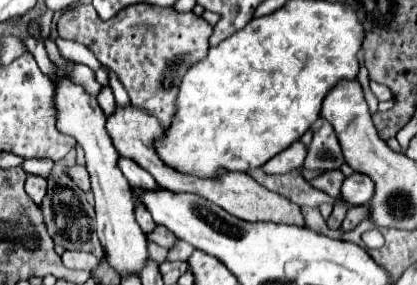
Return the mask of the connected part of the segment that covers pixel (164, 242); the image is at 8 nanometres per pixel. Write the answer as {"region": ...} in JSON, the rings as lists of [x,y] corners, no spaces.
{"region":[[[157,226],[155,232],[151,232],[151,236],[147,236],[147,240],[155,242],[155,244],[159,244],[163,248],[173,248],[175,242],[177,242],[175,234],[173,232],[167,232],[167,228],[163,228],[163,226]]]}

